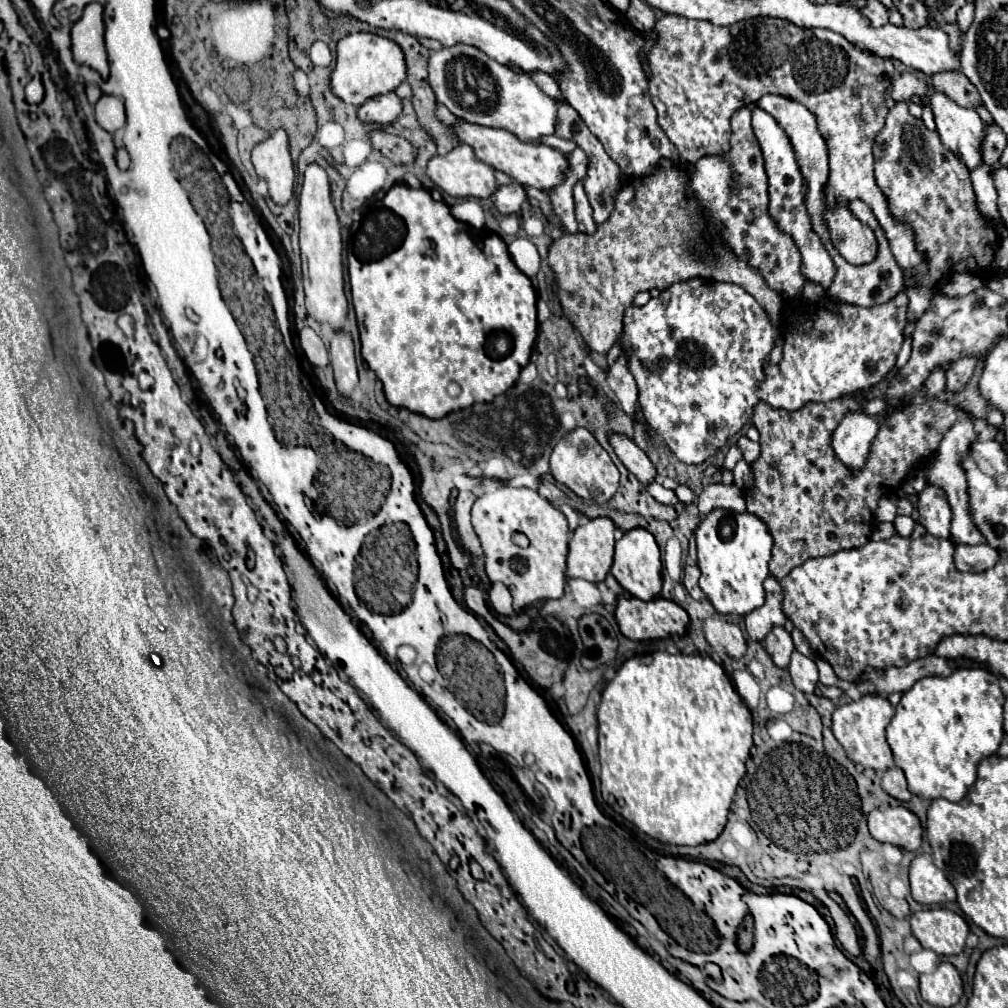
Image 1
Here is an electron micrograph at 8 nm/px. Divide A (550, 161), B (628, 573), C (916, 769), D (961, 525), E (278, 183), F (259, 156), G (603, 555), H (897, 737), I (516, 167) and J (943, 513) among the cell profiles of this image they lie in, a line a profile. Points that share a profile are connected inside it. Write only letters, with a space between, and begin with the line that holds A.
A I
B
C H
D
E F
G
J

